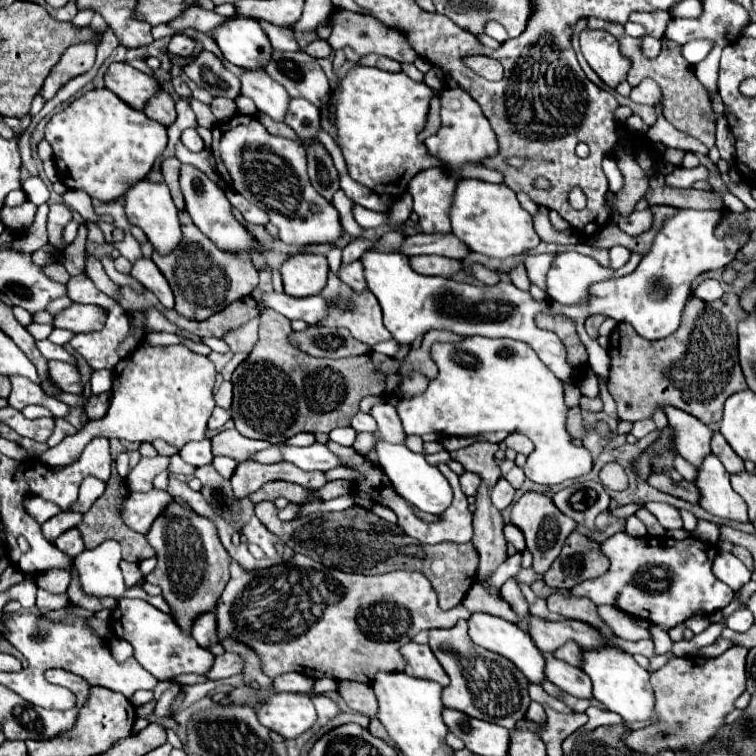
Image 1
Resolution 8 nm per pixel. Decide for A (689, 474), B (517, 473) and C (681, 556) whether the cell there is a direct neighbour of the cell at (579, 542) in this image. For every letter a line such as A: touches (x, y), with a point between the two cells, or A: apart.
A: apart
B: apart
C: touches (598, 576)

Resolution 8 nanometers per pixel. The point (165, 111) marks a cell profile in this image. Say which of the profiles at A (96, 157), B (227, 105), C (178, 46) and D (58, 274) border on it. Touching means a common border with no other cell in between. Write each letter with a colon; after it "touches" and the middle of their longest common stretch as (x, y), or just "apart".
A: touches (153, 119)
B: apart
C: apart
D: apart

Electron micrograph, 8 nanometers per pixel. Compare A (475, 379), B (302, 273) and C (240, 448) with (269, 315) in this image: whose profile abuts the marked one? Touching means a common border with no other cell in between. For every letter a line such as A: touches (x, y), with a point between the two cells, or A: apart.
A: touches (433, 359)
B: apart
C: touches (251, 438)

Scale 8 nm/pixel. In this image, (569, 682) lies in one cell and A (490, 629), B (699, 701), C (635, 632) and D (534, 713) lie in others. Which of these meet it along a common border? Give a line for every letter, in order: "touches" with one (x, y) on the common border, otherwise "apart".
A: touches (544, 665)
B: apart
C: apart
D: apart

